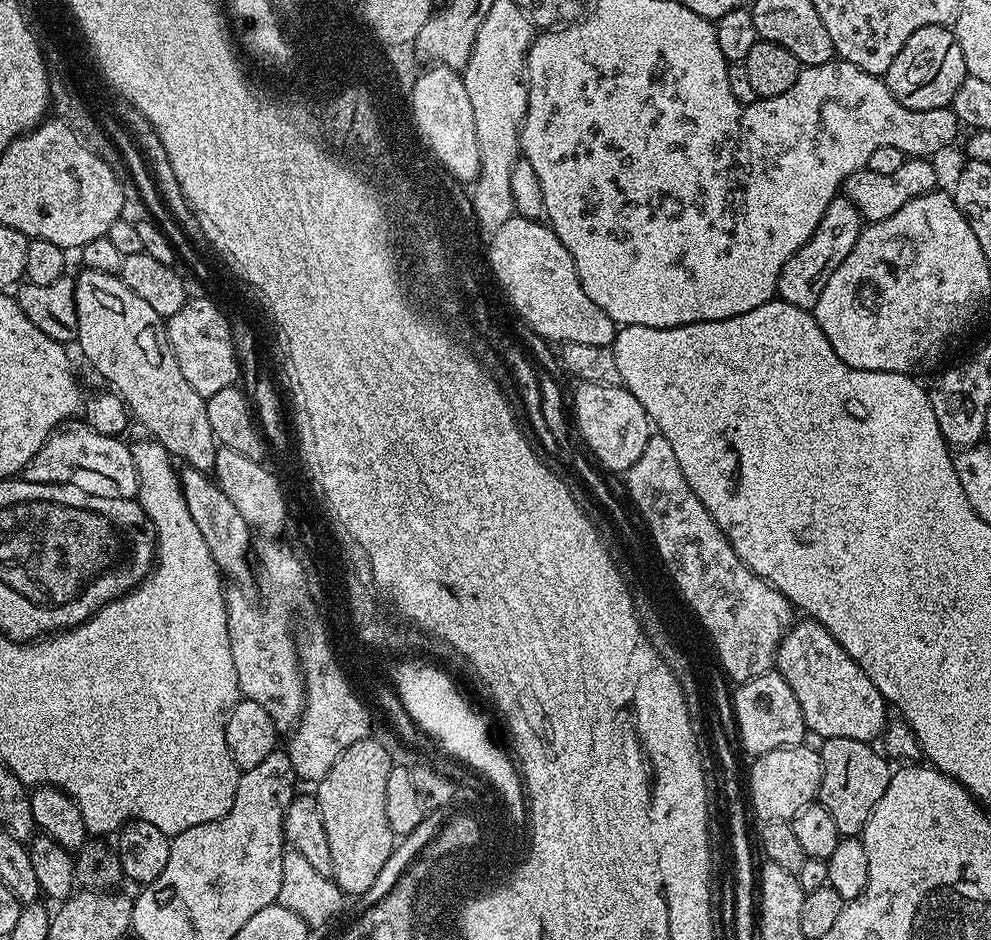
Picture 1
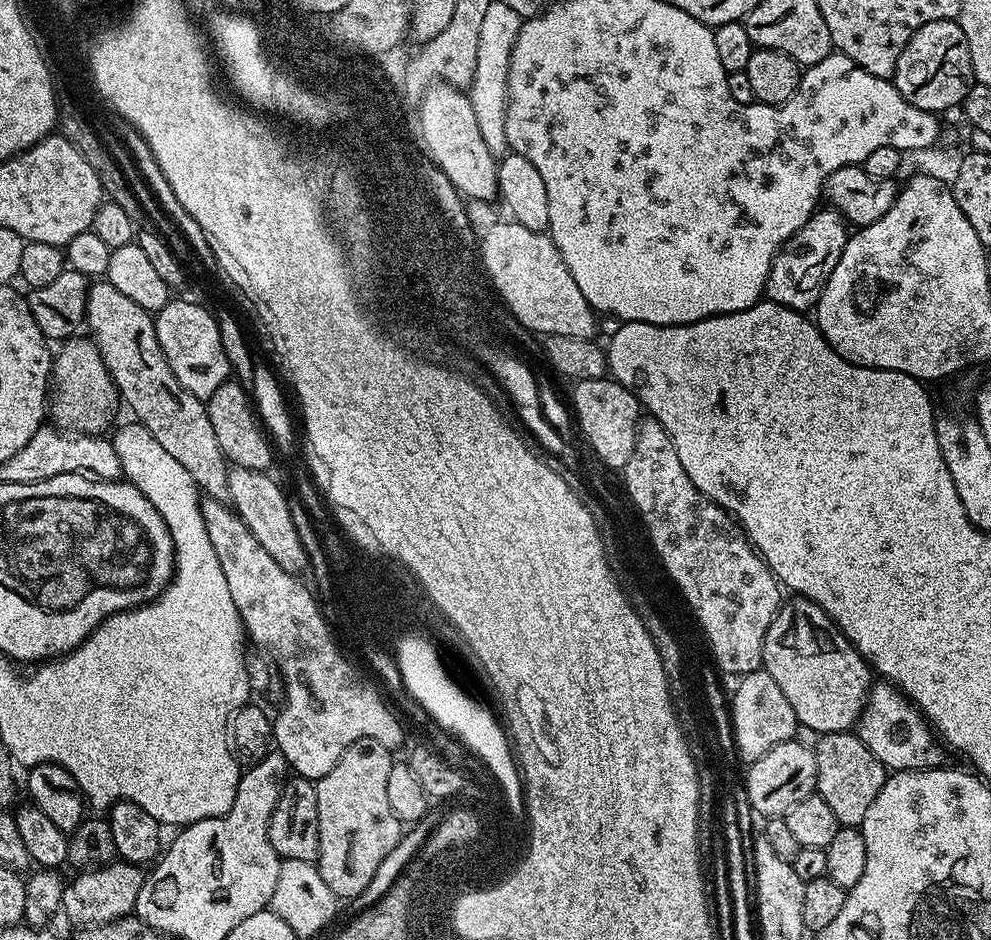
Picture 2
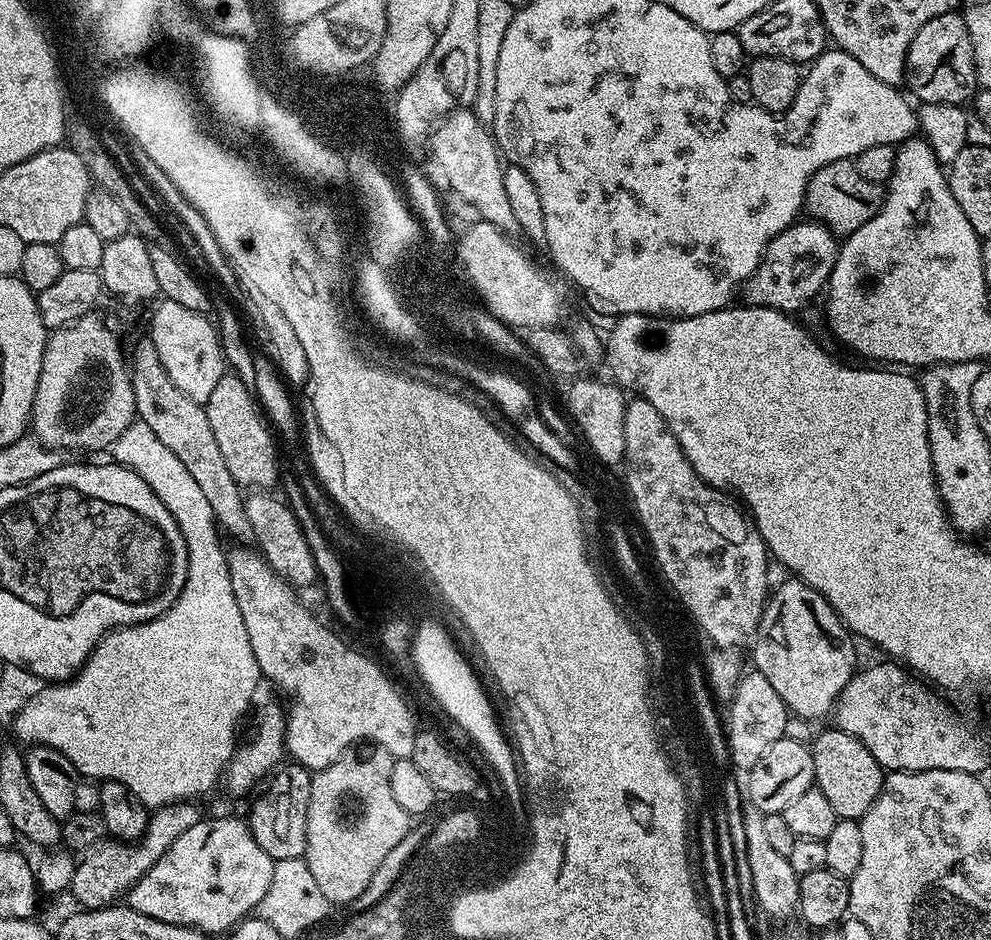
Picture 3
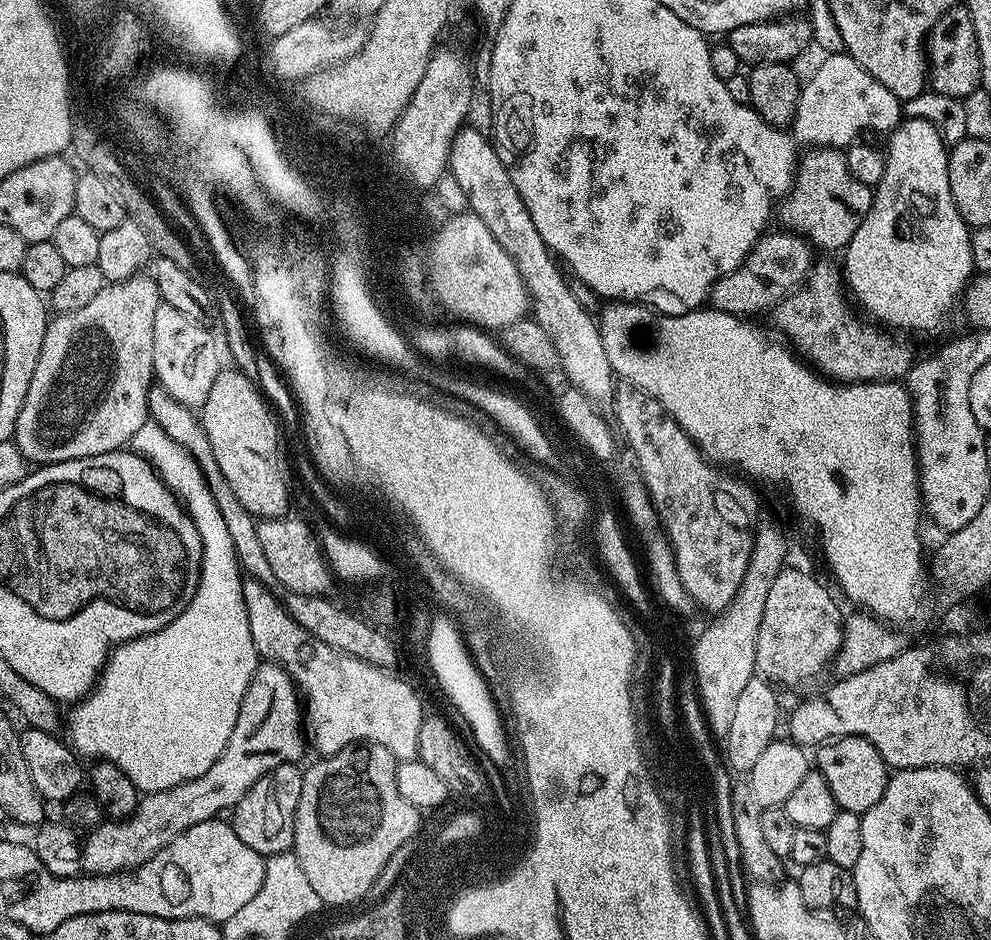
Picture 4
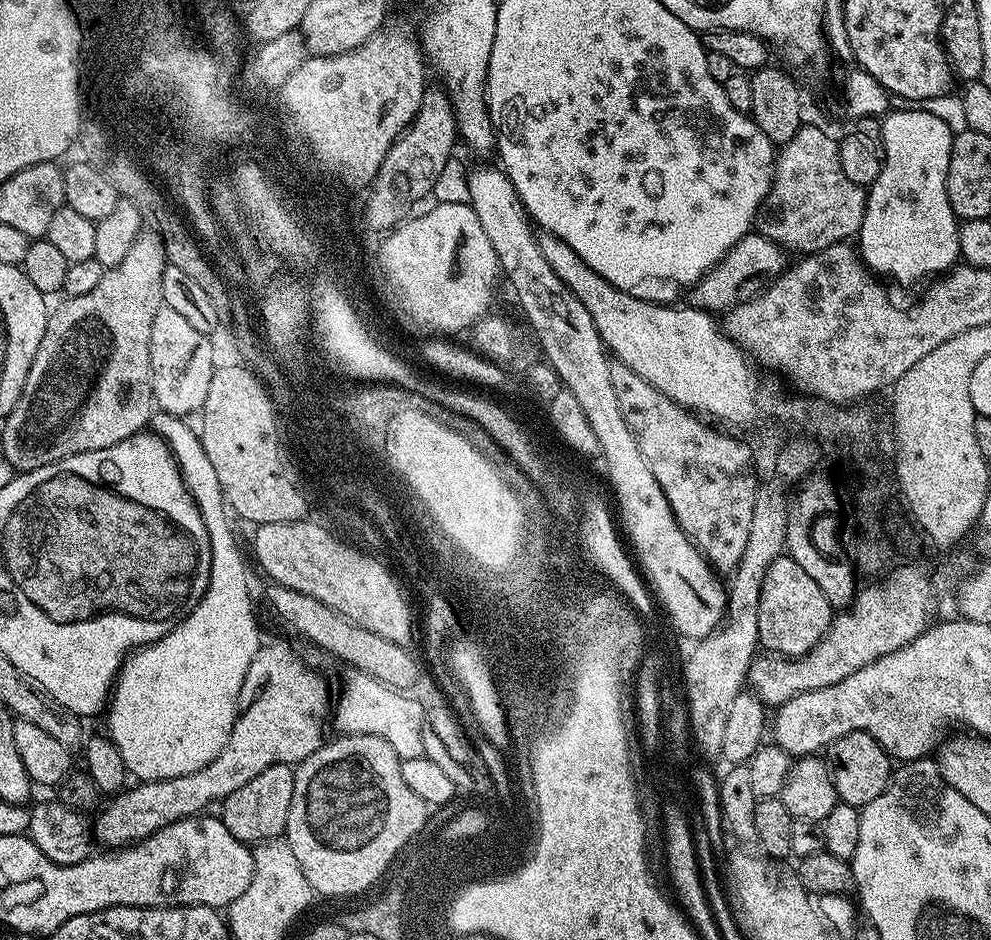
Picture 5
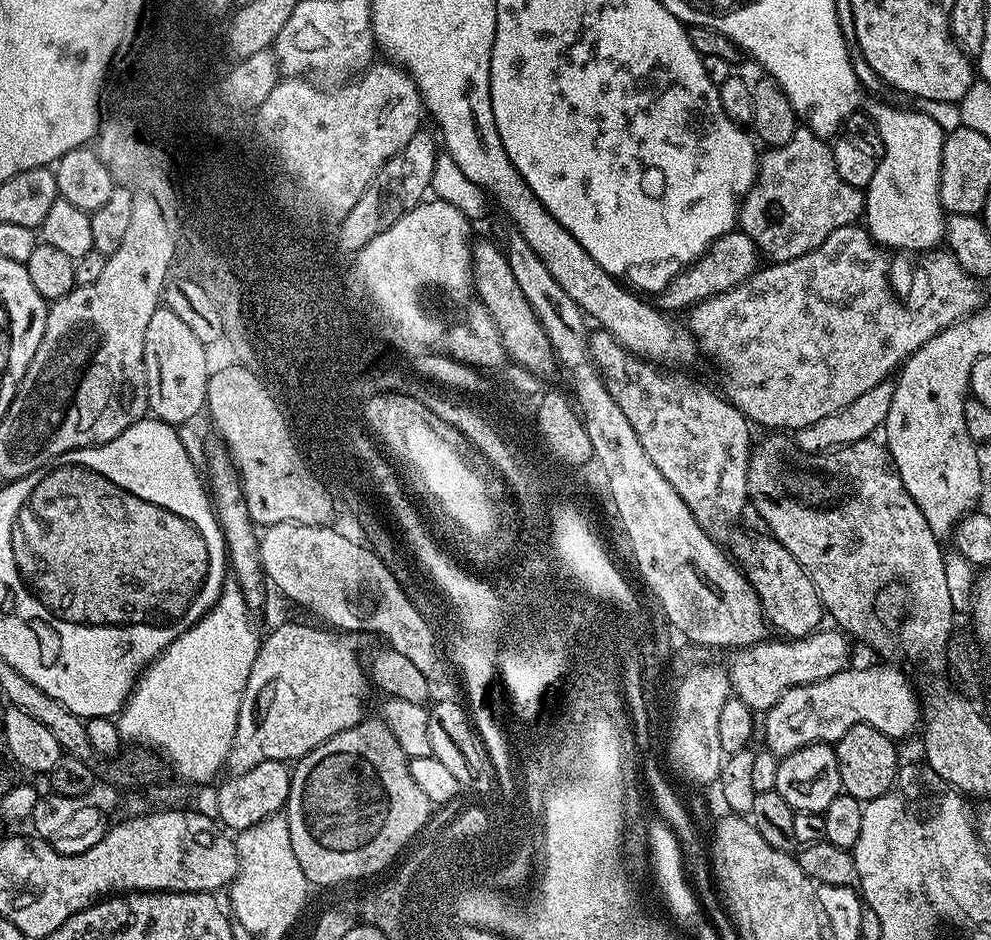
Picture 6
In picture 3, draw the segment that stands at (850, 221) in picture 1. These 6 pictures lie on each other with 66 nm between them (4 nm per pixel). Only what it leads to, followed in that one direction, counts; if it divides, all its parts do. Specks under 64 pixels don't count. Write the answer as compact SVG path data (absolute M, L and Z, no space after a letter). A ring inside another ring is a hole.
M811 218L792 224L778 234L766 246L760 265L749 280L742 285L742 296L753 308L778 308L781 312L796 314L799 308L810 303L816 295L825 291L828 275L836 261L837 237L827 224Z

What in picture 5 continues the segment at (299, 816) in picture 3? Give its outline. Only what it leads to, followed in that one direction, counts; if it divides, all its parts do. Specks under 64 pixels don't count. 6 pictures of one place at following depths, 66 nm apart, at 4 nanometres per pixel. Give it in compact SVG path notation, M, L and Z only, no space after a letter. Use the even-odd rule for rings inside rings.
M275 764L270 770L262 770L258 778L250 778L246 786L234 790L222 801L219 819L224 821L226 830L234 834L243 844L255 846L265 840L284 836L286 818L290 814L290 798L294 798L294 771L289 765Z

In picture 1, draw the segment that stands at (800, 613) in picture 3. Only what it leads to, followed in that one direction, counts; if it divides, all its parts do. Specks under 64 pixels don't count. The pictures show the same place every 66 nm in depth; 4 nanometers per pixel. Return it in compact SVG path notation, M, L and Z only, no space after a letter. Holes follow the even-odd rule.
M811 618L800 619L781 637L774 668L782 678L786 678L786 686L790 686L794 698L798 698L805 729L824 740L854 738L875 741L875 736L877 739L886 727L886 701L878 686L874 686L858 662L854 662L854 658L842 650L826 626Z

